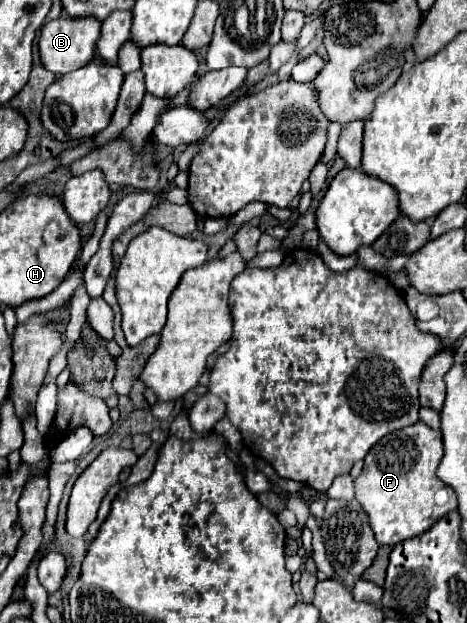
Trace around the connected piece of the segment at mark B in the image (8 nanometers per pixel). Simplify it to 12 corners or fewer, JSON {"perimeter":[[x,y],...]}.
{"perimeter":[[48,22],[42,66],[64,76],[94,58],[100,22]]}

